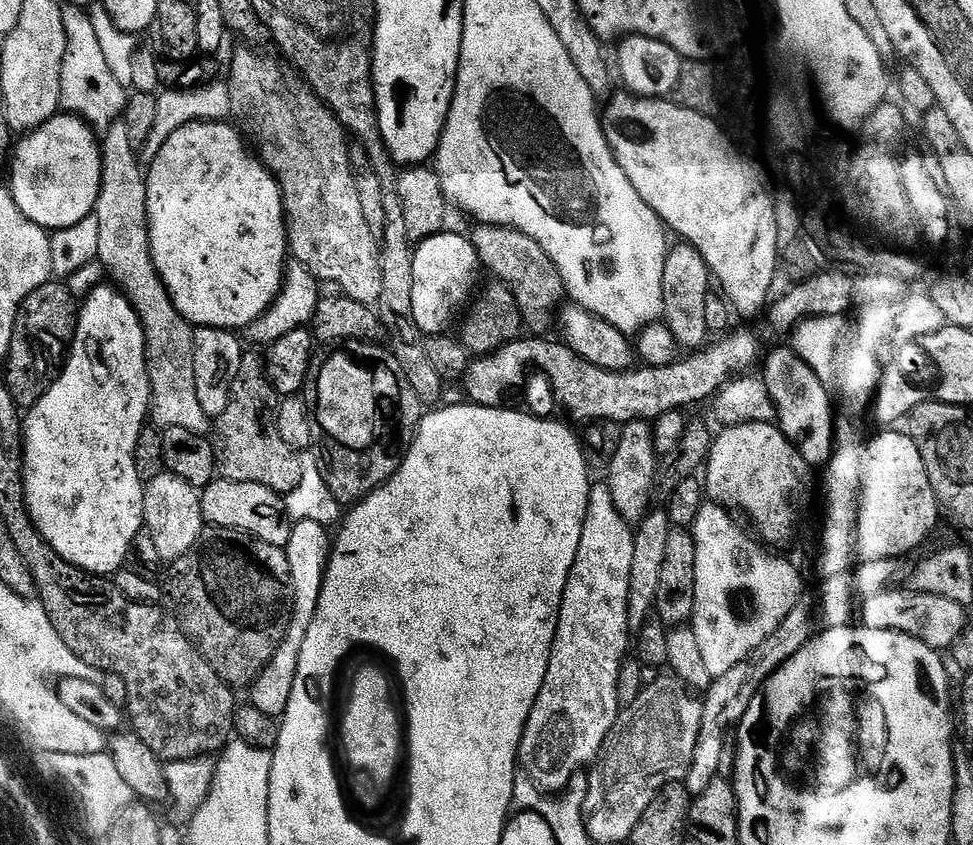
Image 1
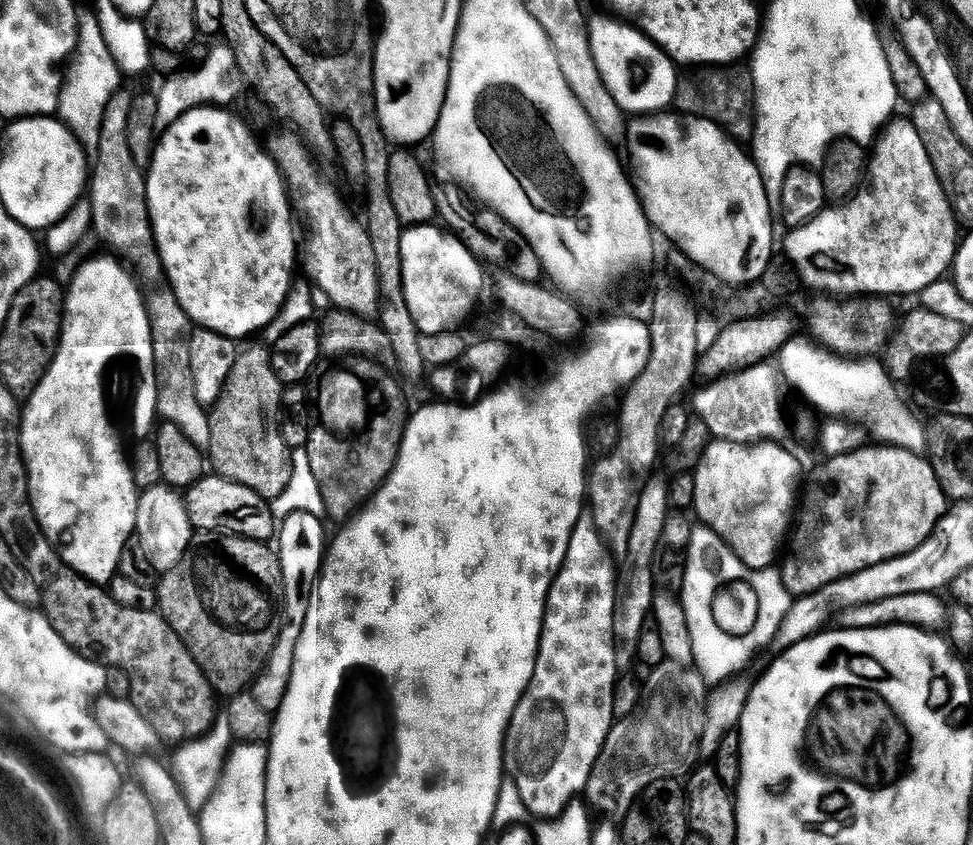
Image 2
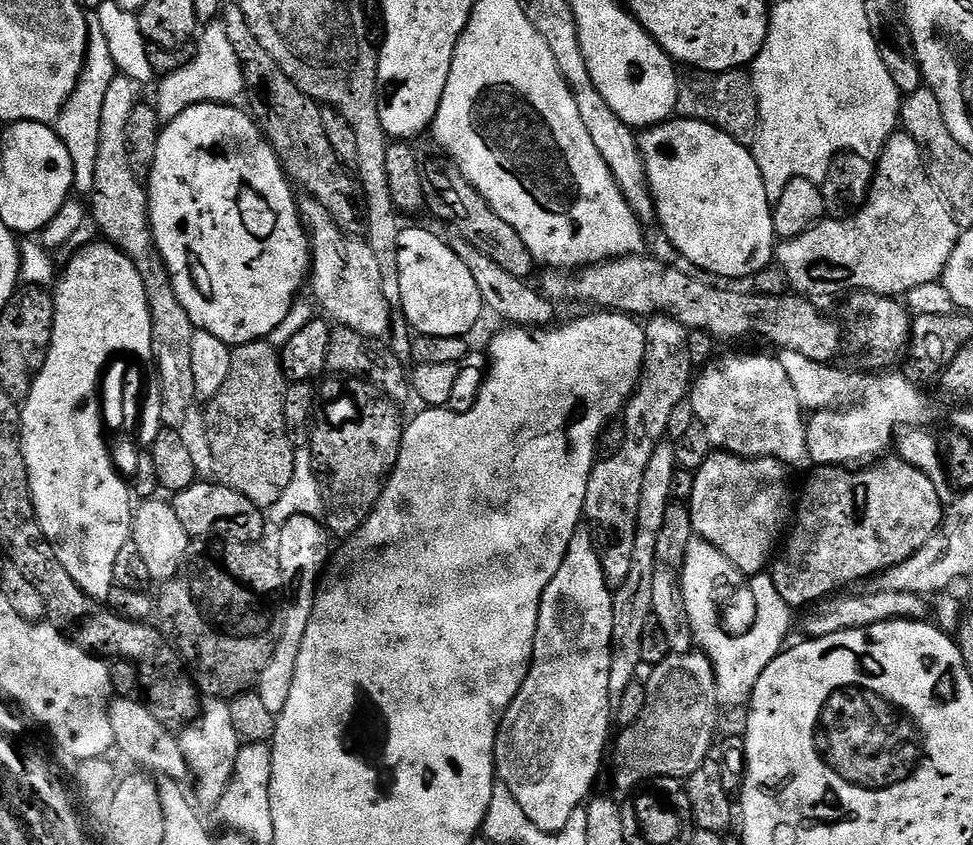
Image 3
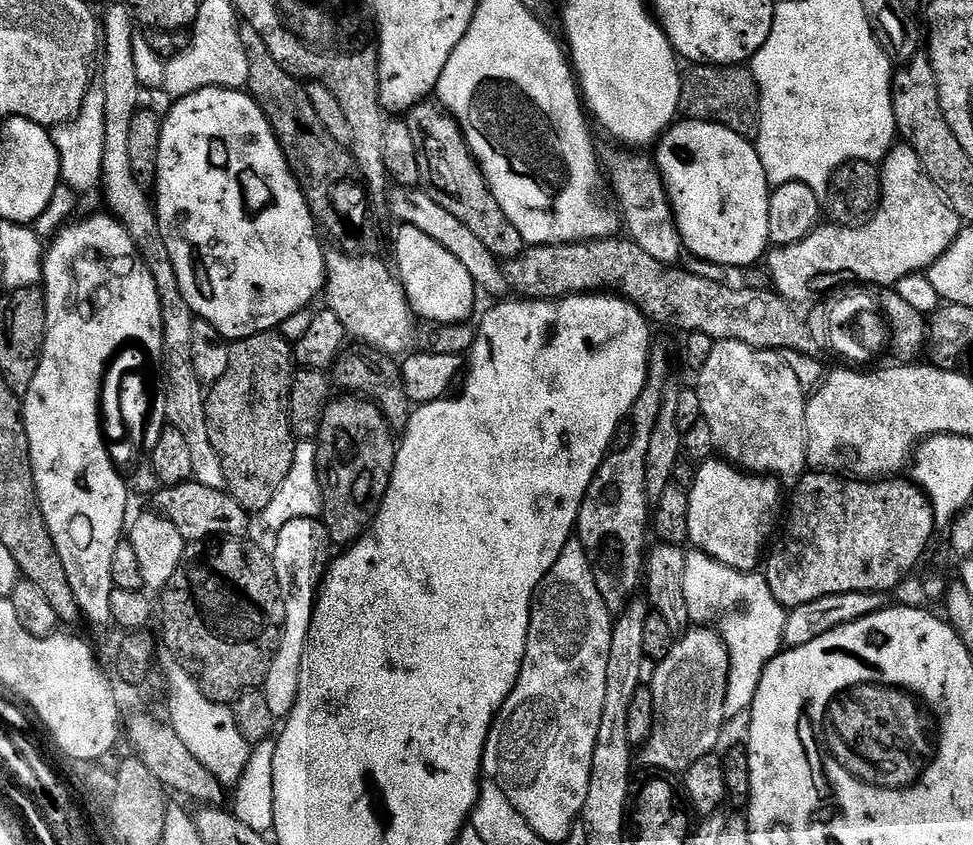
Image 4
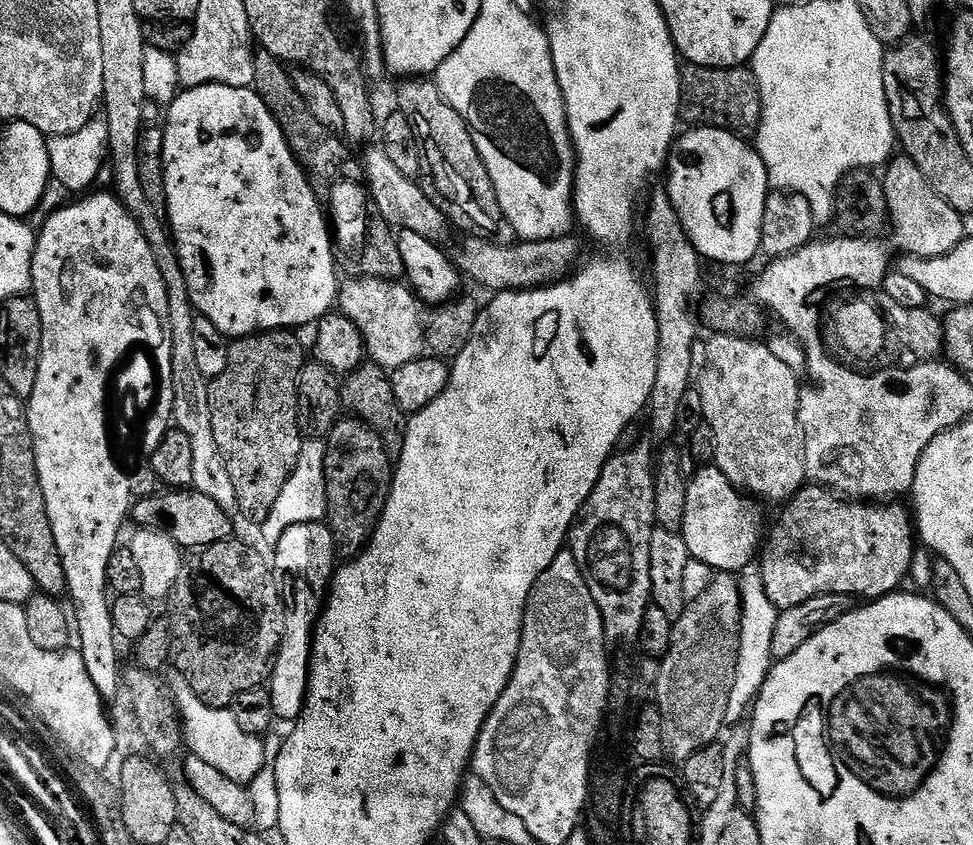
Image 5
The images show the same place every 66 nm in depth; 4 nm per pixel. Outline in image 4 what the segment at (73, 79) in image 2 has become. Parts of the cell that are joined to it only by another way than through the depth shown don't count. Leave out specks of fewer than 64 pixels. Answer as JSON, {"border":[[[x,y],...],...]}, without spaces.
{"border":[[[89,87],[86,98],[73,120],[51,129],[52,141],[60,159],[60,178],[63,187],[77,194],[92,192],[101,187],[102,158],[106,154],[106,94],[103,87]]]}

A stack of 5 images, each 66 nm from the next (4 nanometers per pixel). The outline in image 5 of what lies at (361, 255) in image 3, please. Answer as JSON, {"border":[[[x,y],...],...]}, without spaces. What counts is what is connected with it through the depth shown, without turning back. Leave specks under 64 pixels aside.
{"border":[[[361,276],[359,278],[348,278],[340,285],[338,297],[339,311],[343,312],[350,322],[359,330],[362,337],[363,347],[370,355],[371,363],[383,370],[391,370],[398,366],[406,366],[406,362],[414,362],[421,359],[426,352],[426,320],[420,316],[421,301],[418,299],[411,287],[404,282],[392,280],[379,280],[373,276]]]}

